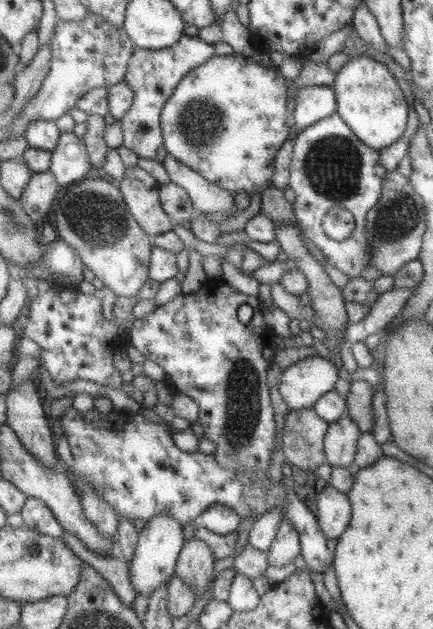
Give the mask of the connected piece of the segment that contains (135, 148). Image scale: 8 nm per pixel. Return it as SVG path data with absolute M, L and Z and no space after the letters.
M185 34L170 48L148 50L137 47L124 79L134 91L134 104L128 114L122 118L125 135L124 146L128 150L134 152L138 157L146 157L146 159L154 159L156 163L162 163L167 155L159 127L162 107L182 78L213 56L212 47L213 44L202 41L198 36Z

